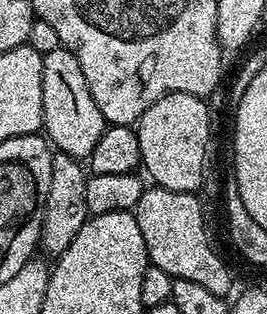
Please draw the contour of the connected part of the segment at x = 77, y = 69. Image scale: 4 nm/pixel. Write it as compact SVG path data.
M59 48L43 56L43 133L58 153L87 159L105 134L107 122L83 79L83 67L71 51Z

